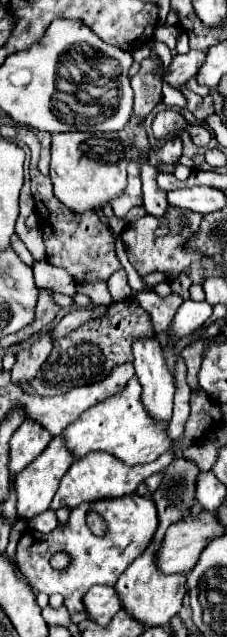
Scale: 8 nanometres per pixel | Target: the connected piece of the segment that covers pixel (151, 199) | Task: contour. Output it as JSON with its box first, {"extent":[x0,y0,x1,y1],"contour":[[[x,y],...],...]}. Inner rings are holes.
{"extent":[142,165,166,217],"contour":[[[144,165],[142,167],[142,189],[144,189],[144,209],[156,217],[160,217],[164,211],[166,211],[166,193],[158,187],[156,183],[156,175],[158,171],[152,169],[150,165]]]}

